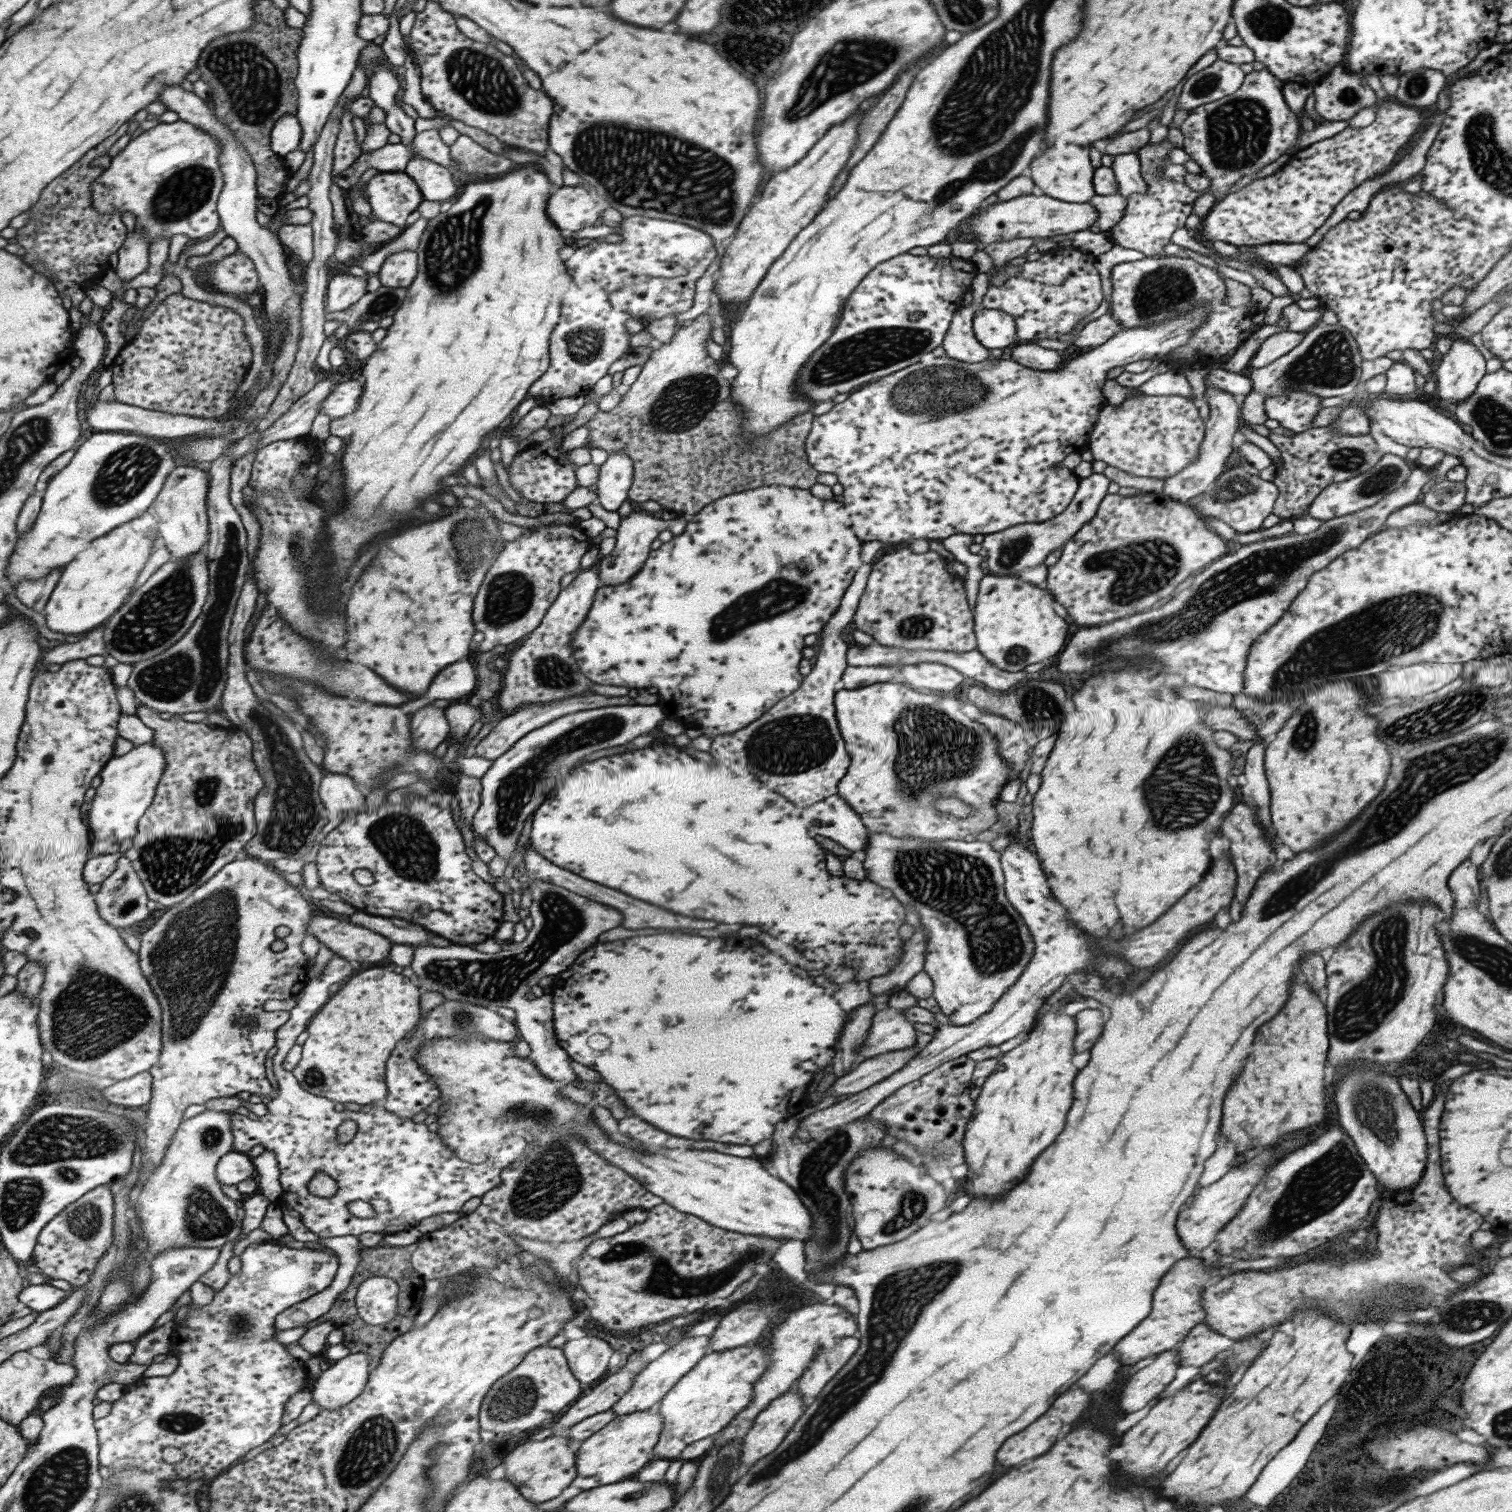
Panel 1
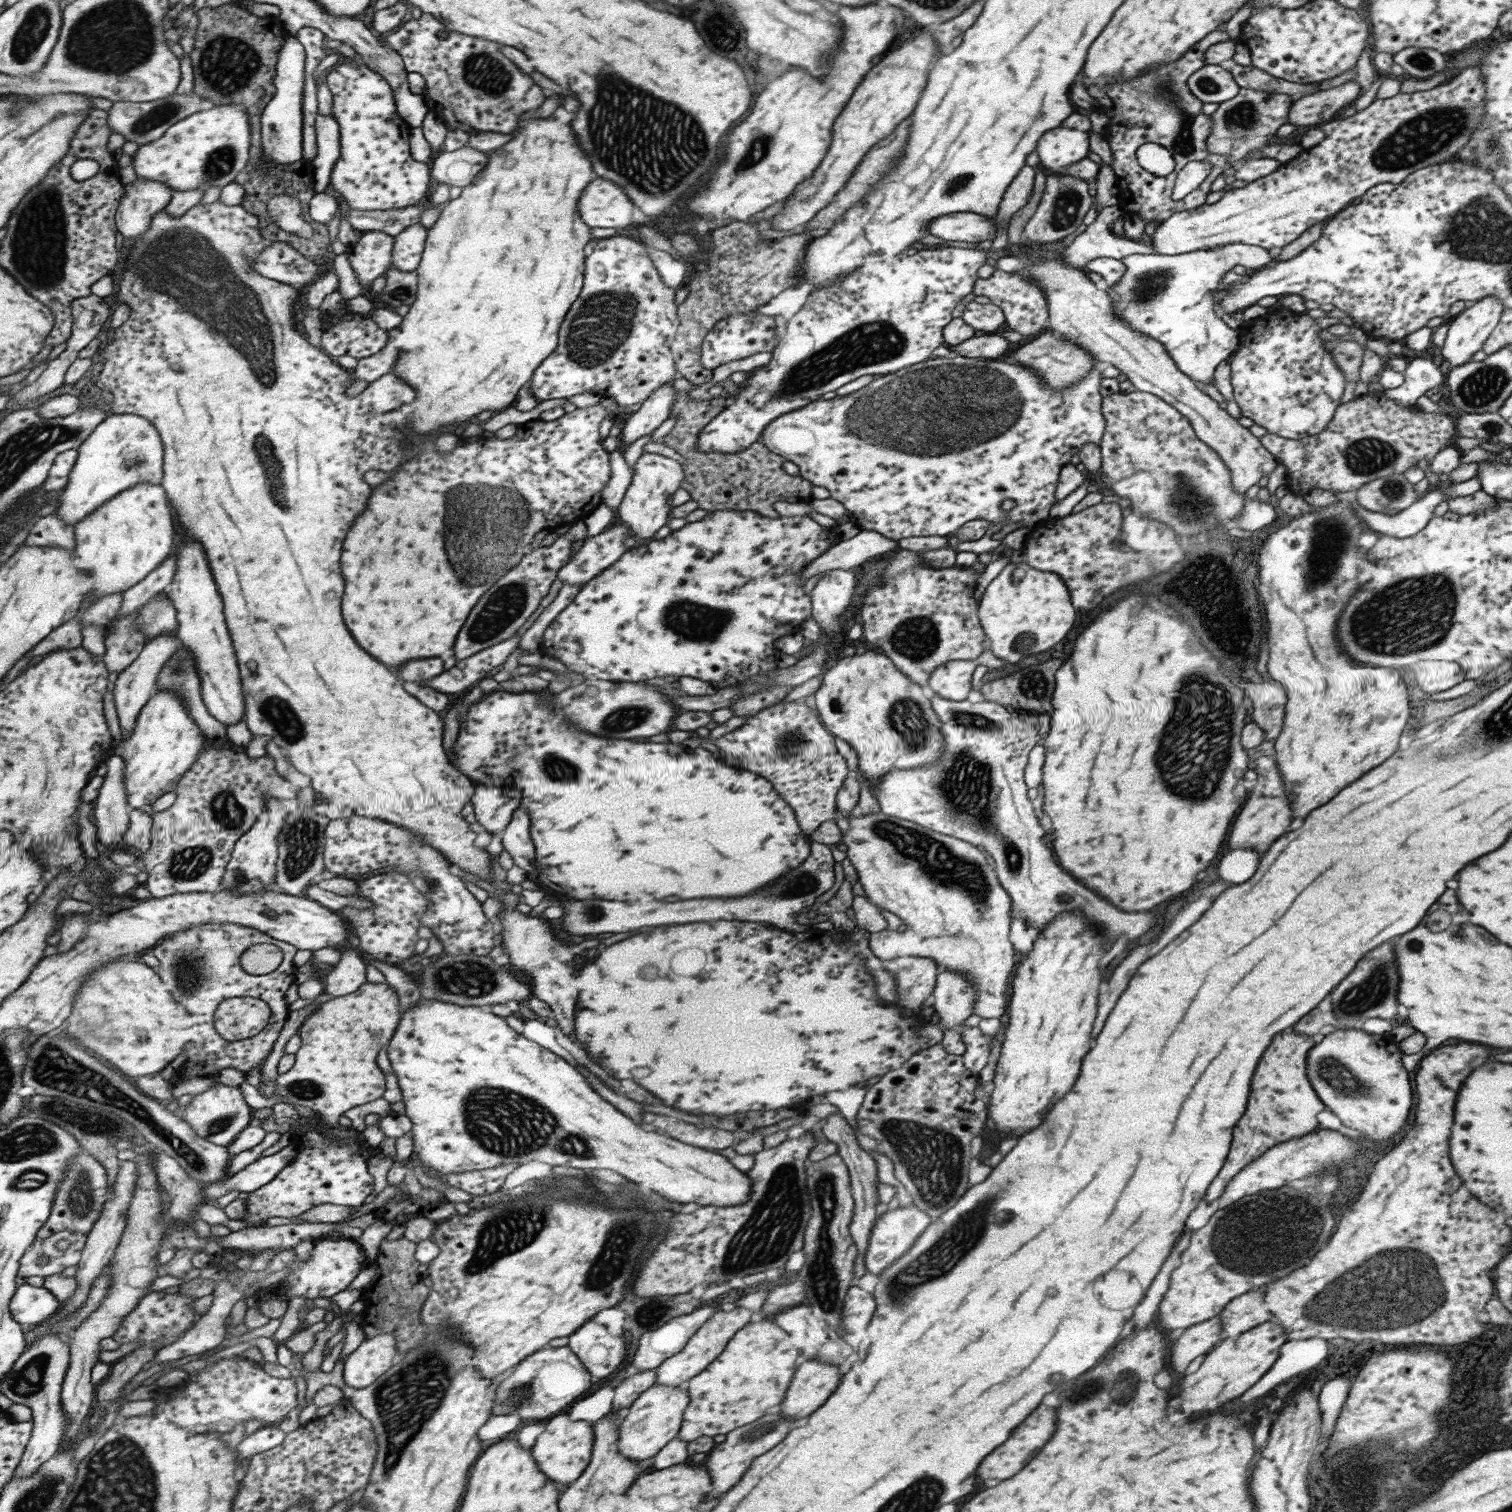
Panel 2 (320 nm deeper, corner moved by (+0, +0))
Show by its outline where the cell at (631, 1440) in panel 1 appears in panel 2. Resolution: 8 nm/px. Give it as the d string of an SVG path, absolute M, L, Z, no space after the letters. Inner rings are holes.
M653 1383L637 1395L618 1421L616 1451L621 1456L637 1462L655 1456L655 1453L678 1433L684 1408L689 1401L688 1392L679 1387Z

